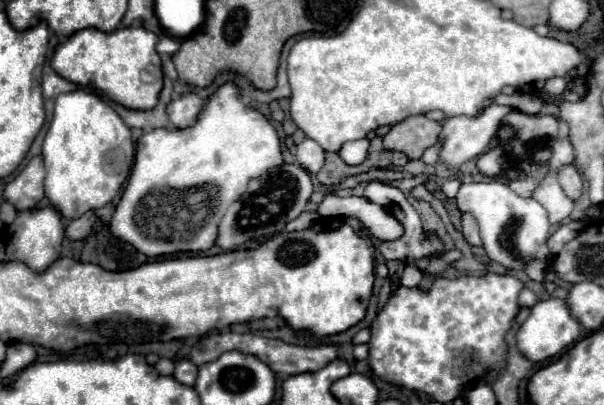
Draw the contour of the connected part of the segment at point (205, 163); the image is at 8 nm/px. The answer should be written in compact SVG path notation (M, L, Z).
M234 81L222 83L206 99L196 121L184 129L148 129L136 145L136 161L124 195L112 215L110 231L134 245L148 257L172 255L178 251L208 251L218 239L218 223L230 203L238 201L250 179L284 165L280 137L272 121L254 107L242 103L242 91Z

